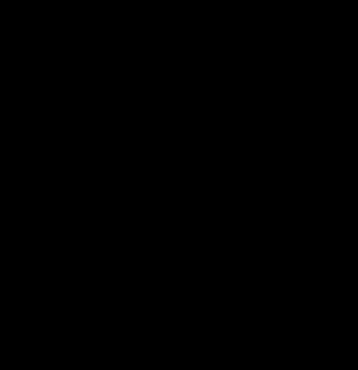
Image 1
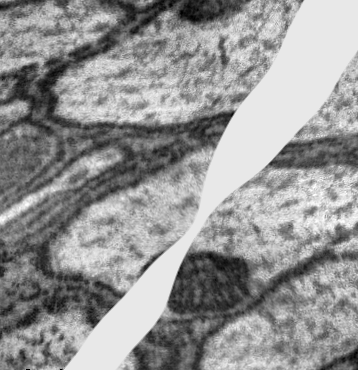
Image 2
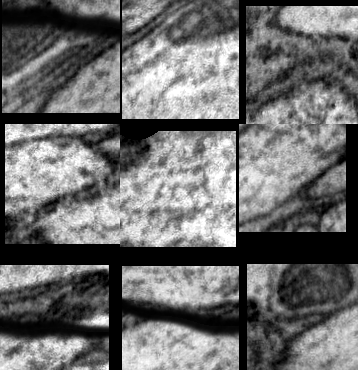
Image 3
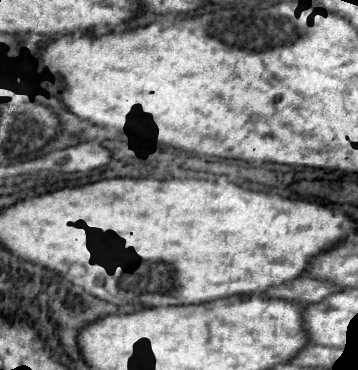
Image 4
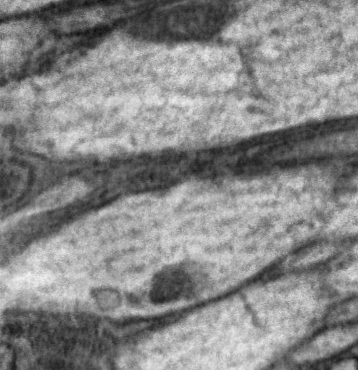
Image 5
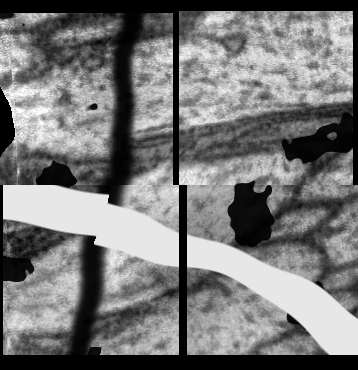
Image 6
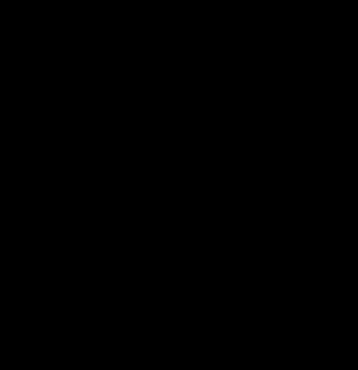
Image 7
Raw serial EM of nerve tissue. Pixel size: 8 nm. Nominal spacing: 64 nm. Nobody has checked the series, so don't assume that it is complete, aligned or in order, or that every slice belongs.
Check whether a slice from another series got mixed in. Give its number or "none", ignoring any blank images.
none

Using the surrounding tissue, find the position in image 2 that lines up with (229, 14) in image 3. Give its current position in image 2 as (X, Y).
(217, 3)

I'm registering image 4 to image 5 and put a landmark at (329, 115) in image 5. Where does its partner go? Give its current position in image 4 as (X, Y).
(343, 165)

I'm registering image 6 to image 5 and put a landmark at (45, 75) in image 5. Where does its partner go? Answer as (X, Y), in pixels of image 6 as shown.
(67, 78)

